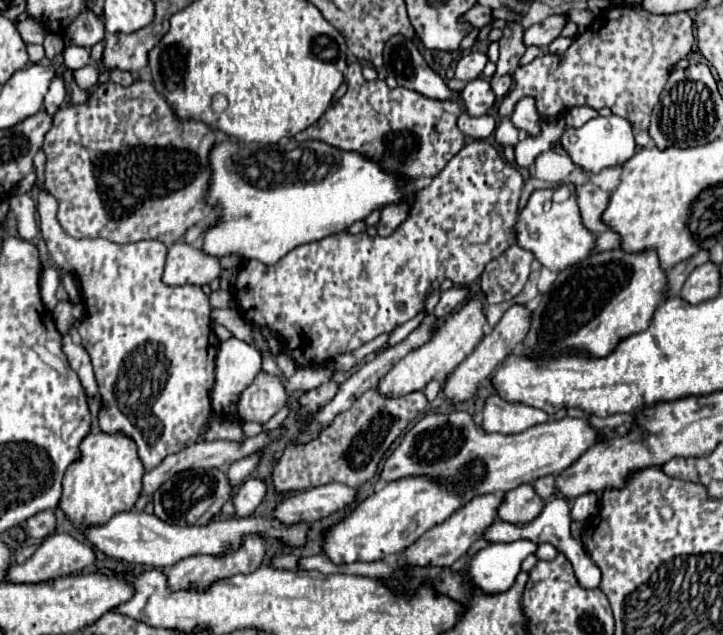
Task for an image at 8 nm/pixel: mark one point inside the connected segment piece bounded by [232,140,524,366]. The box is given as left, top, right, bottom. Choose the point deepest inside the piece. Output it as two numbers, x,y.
328,298

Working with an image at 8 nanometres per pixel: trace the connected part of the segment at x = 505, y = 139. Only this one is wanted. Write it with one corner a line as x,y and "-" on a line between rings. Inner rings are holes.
504,118
504,120
498,124
498,128
494,130
494,138
496,138
496,142
498,142
500,146
508,146
508,144
516,146
516,144
518,144
518,128
512,126
512,122
510,122
508,118

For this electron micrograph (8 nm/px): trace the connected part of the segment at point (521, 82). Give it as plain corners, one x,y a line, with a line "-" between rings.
630,4
608,8
564,54
546,54
518,66
514,88
500,104
500,116
510,116
512,106
524,94
532,94
542,120
560,118
572,106
592,106
596,110
608,106
616,116
630,120
634,130
646,130
652,108
668,80
668,68
688,56
692,42
692,18
686,12
652,14

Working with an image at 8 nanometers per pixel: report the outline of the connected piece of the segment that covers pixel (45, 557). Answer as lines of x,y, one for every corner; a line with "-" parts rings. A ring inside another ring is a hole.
52,534
42,542
42,546
36,550
36,554
32,558
28,558
24,564
14,564
8,570
8,582
24,582
24,584
46,582
52,578
68,576
68,574
78,574
86,566
92,566
94,562
96,562
96,554
90,546
78,542
70,534

